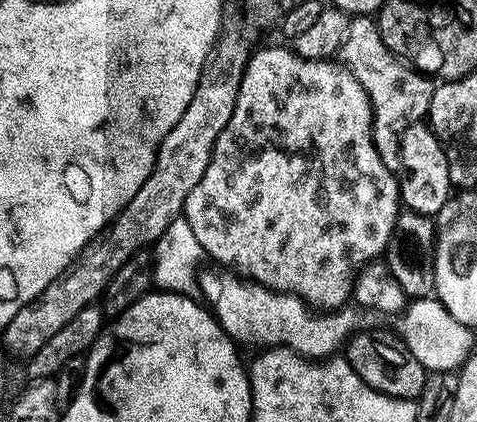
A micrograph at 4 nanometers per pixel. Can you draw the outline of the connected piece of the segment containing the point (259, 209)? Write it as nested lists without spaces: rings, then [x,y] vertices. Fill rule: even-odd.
[[[268,45],[257,53],[255,50],[249,56],[248,66],[242,75],[242,83],[238,87],[234,115],[230,115],[230,123],[226,123],[222,135],[218,135],[214,151],[210,155],[210,163],[202,179],[198,179],[194,191],[190,191],[182,217],[190,223],[190,231],[194,231],[194,236],[198,238],[198,243],[202,243],[205,254],[209,258],[213,257],[217,261],[213,261],[217,266],[227,267],[247,277],[249,281],[256,281],[259,285],[273,289],[276,293],[293,293],[317,311],[331,311],[345,308],[349,304],[356,274],[362,266],[369,261],[377,260],[387,250],[390,235],[401,212],[400,182],[397,174],[382,163],[374,147],[372,103],[362,83],[358,83],[352,72],[335,60],[302,59],[302,55],[298,55],[295,48],[283,49],[280,45]]]

